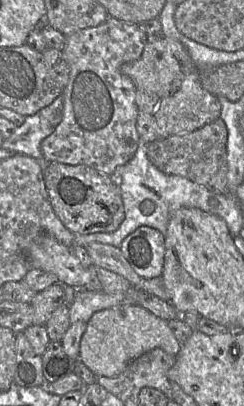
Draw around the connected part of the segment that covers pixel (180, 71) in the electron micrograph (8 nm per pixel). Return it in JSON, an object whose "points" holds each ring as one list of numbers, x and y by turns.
{"points":[[163,35,151,37,141,57,124,63,120,70,135,85,137,131,144,143,195,131,221,116,219,99,203,87,199,67,176,39]]}

